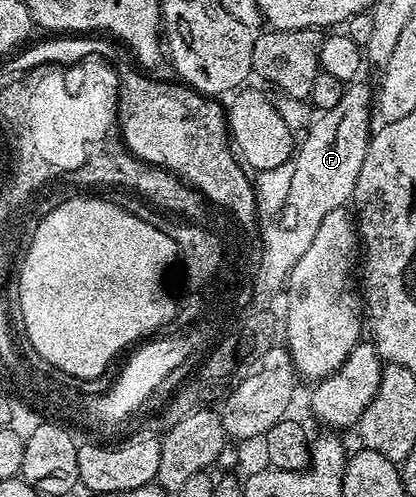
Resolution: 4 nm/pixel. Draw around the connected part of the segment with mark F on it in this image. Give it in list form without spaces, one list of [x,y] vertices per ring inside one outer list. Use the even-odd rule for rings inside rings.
[[[359,78],[351,80],[346,84],[344,94],[340,98],[340,102],[332,109],[323,111],[304,132],[300,143],[297,145],[296,151],[292,157],[294,169],[292,170],[292,187],[288,189],[288,198],[284,198],[284,202],[298,202],[298,226],[292,226],[292,230],[286,230],[282,234],[282,256],[274,258],[270,262],[270,272],[266,275],[270,276],[272,282],[280,282],[285,285],[290,278],[290,272],[296,266],[296,262],[300,260],[304,254],[304,250],[308,250],[308,246],[312,244],[312,238],[316,236],[316,229],[320,226],[320,222],[324,222],[324,214],[337,208],[346,208],[351,203],[354,187],[356,186],[356,178],[360,178],[360,166],[364,166],[364,154],[370,145],[370,137],[372,135],[372,127],[370,128],[370,116],[372,120],[372,88],[364,82],[365,79]]]

